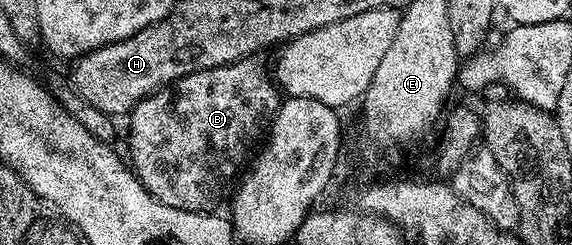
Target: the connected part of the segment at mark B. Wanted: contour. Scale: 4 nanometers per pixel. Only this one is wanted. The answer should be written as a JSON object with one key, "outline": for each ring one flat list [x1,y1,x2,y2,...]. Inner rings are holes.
{"outline":[[256,56,239,58,229,66,188,74,176,79,174,88,158,89,132,109,127,119,127,157,150,196,186,212,202,214,215,207,212,205,223,196,228,181,237,177,236,169,245,165,244,157,265,137,280,108,278,86,260,60]]}

